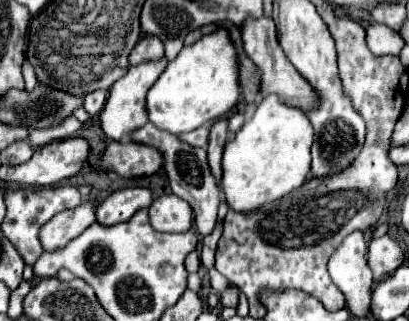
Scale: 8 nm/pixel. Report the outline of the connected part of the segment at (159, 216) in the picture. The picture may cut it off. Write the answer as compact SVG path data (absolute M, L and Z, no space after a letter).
M163 195L149 207L149 221L161 233L185 233L191 229L191 207L177 195Z

